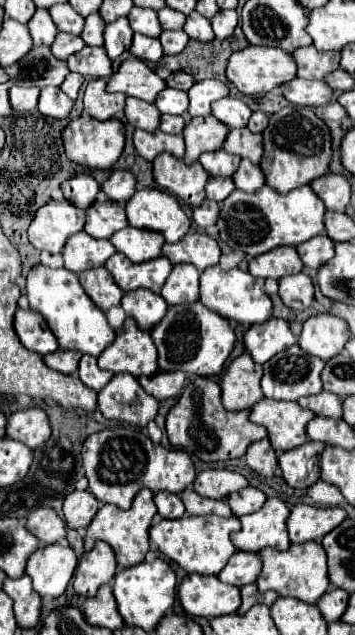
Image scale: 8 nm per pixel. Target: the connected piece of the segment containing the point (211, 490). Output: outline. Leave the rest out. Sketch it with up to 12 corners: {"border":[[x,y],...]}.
{"border":[[204,470],[194,492],[224,500],[244,486],[246,478],[230,470]]}

